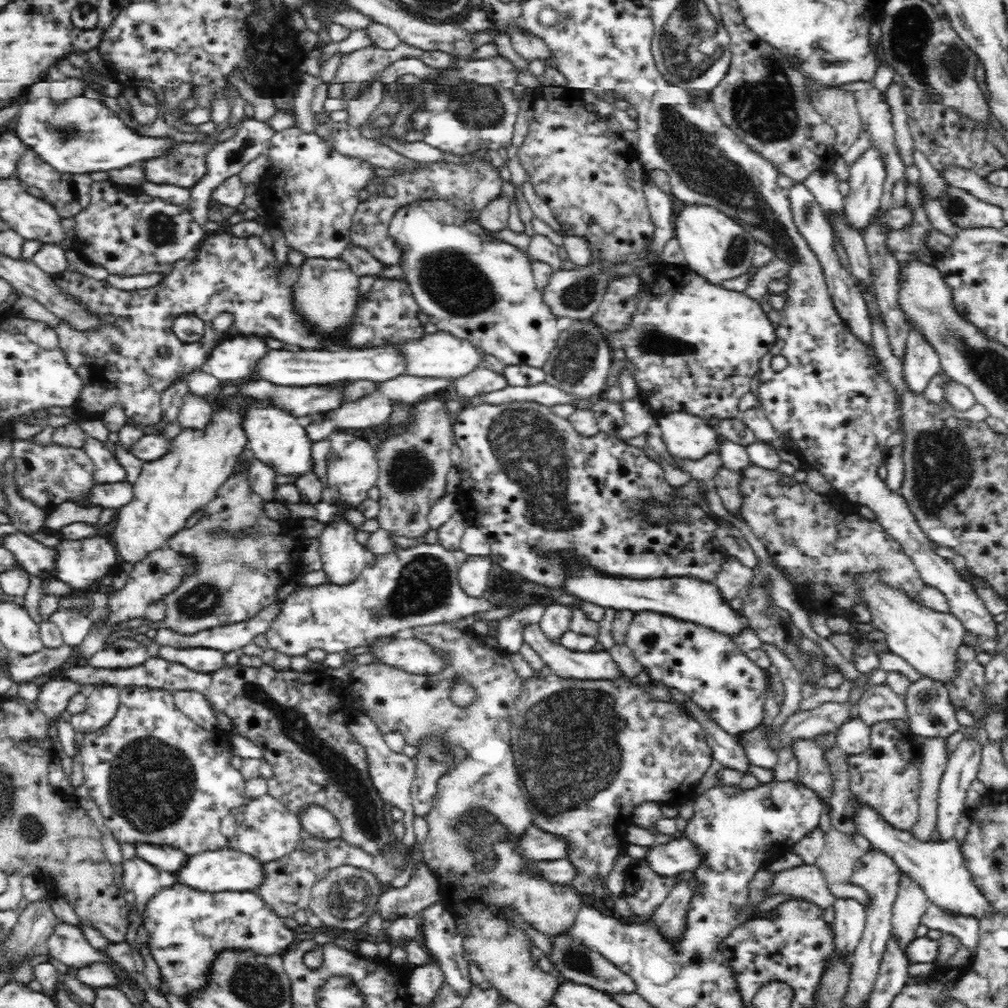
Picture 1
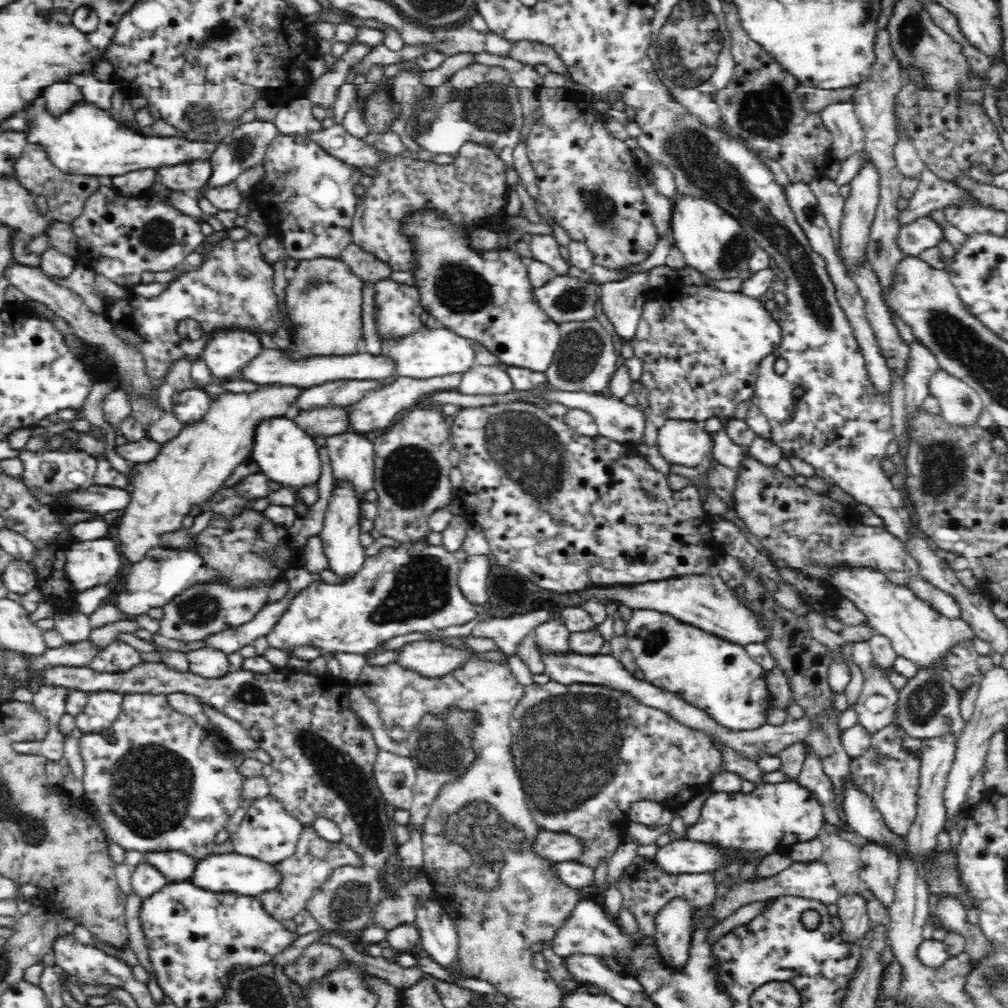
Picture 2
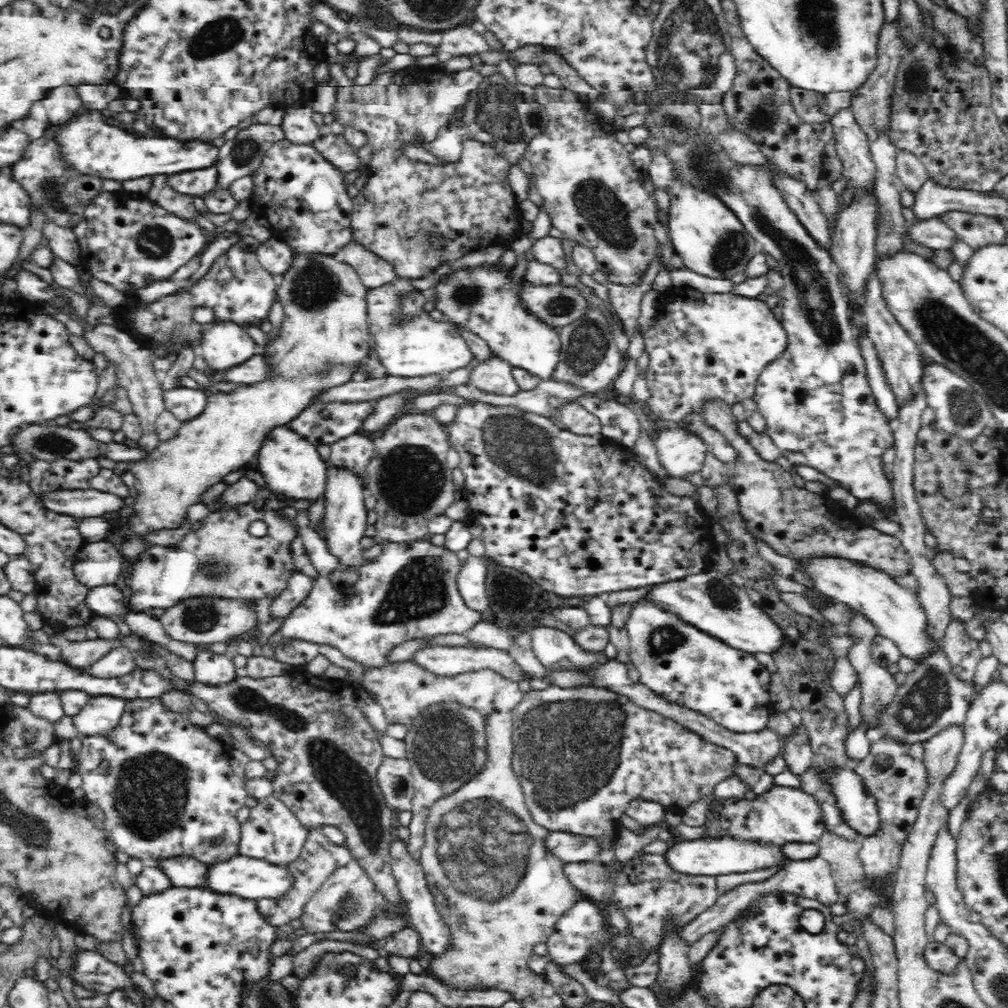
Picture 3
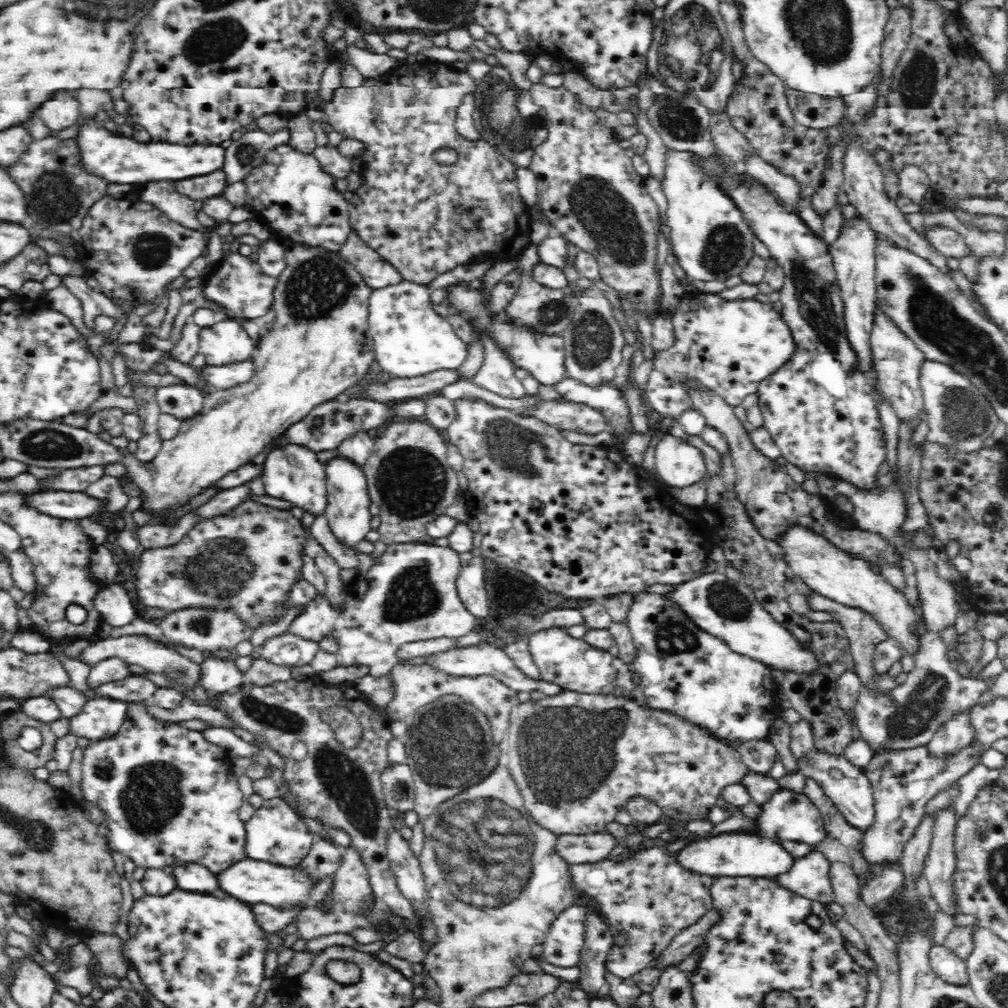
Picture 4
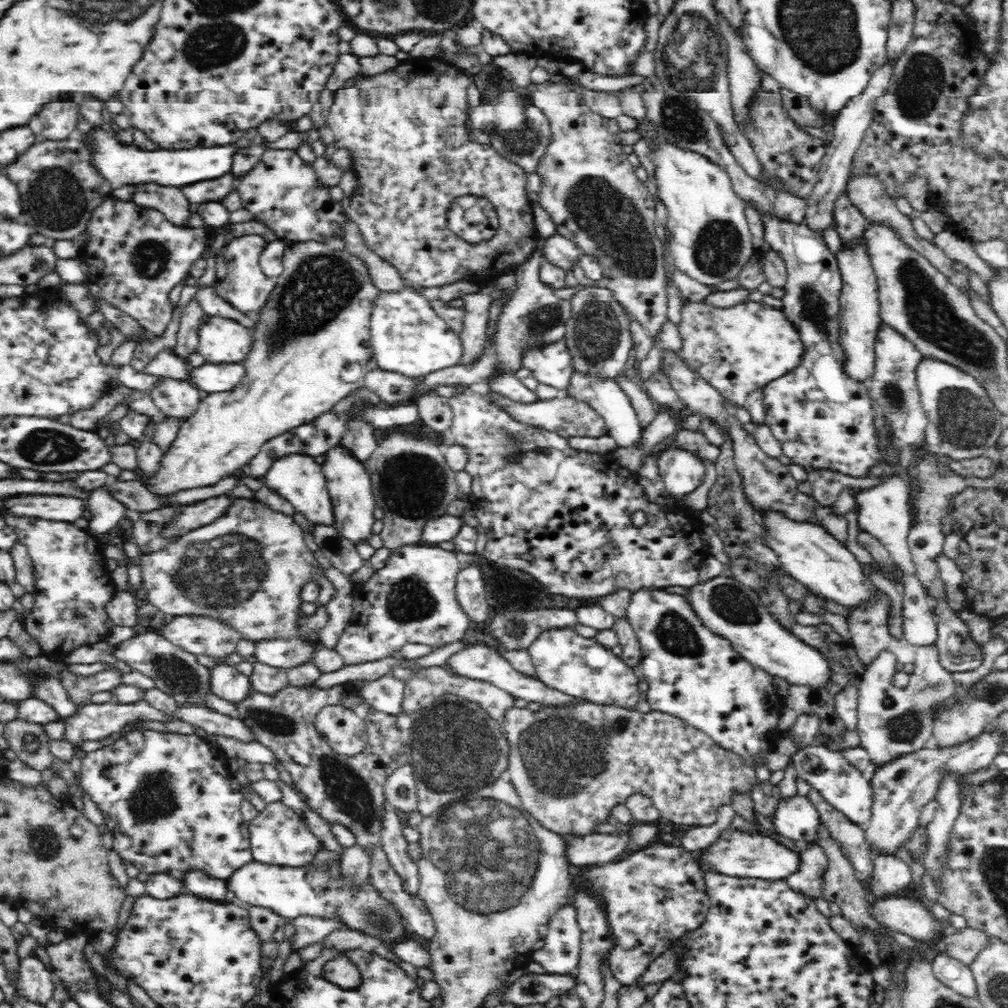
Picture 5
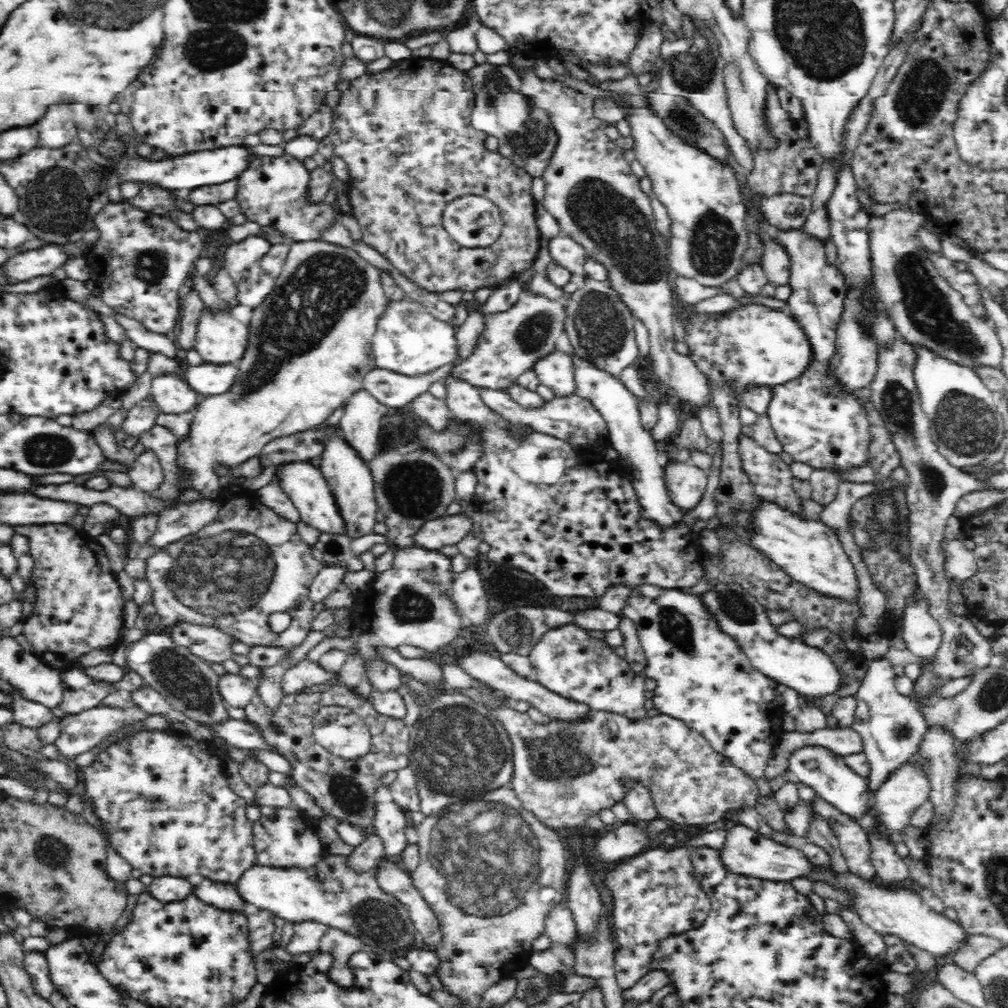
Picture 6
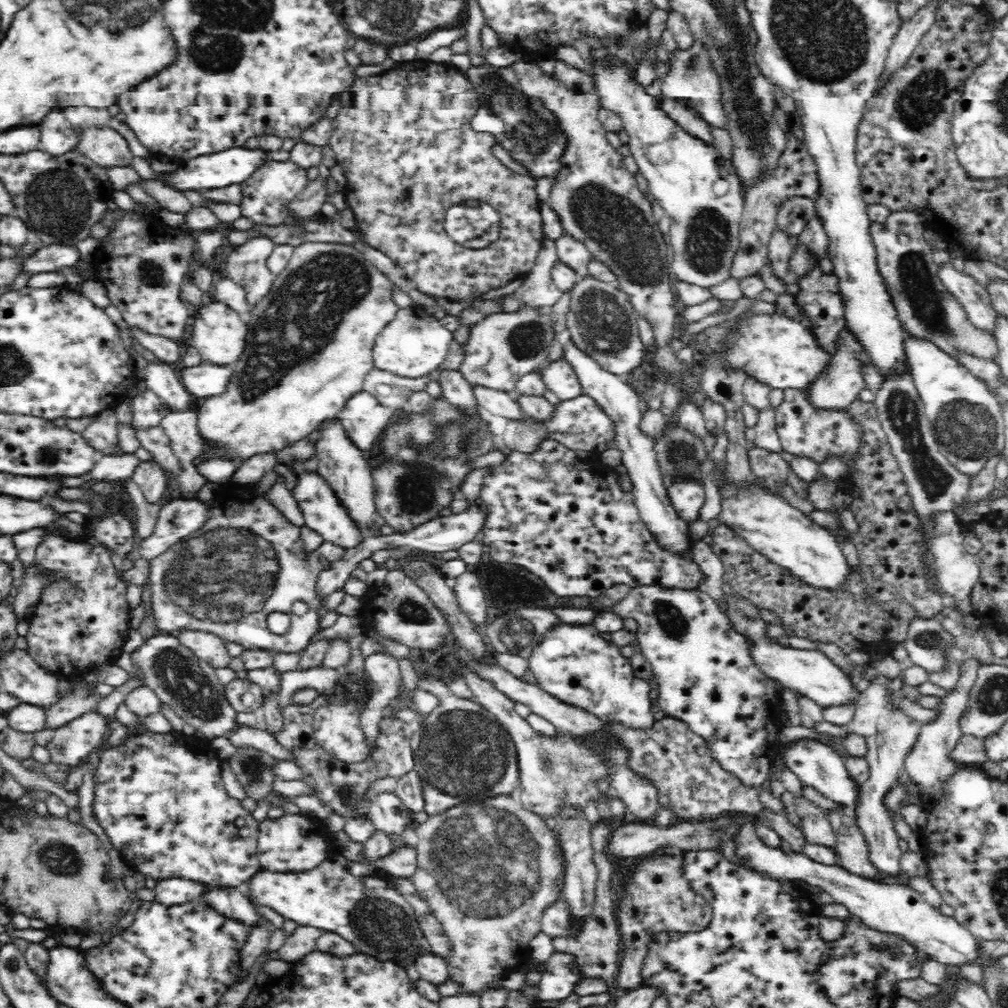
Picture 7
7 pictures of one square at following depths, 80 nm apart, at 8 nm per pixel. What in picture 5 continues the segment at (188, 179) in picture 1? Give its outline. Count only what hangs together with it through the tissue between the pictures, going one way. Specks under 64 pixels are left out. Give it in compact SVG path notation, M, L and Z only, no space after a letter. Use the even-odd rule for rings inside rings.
M230 173L216 178L199 180L192 184L182 185L179 189L191 203L202 204L208 201L221 201L235 188L236 181Z

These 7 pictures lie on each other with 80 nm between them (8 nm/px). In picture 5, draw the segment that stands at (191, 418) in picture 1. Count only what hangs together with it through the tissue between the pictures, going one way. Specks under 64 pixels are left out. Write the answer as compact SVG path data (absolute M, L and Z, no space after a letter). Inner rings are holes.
M166 377L164 382L160 380L160 384L151 388L147 396L166 417L185 420L198 410L204 394L190 381Z

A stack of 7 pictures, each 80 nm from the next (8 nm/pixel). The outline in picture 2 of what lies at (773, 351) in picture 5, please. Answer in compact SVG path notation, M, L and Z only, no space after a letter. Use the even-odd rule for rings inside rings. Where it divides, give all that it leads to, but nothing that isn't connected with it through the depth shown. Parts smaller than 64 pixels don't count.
M667 282L662 284L662 288L656 290L656 300L648 298L644 301L643 311L637 322L636 332L634 336L625 339L626 344L630 344L634 358L642 360L642 375L638 378L638 386L642 386L642 394L646 394L646 406L649 406L648 413L669 419L690 419L705 422L710 417L723 418L727 420L736 416L736 406L742 401L750 400L755 391L755 382L758 376L759 362L762 358L769 354L779 345L781 341L781 328L779 323L770 316L770 312L766 310L764 303L756 298L750 298L742 291L723 292L718 290L716 286L696 286L696 284L688 284L684 286L684 282Z

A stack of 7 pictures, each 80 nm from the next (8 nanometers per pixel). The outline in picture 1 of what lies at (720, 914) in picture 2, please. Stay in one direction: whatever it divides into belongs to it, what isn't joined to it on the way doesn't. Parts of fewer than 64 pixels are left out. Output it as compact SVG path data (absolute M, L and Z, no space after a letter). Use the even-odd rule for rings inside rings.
M802 865L792 869L786 869L778 872L778 876L774 878L774 888L770 890L770 896L776 894L788 894L804 902L809 902L814 906L817 906L822 912L827 908L834 906L837 898L830 892L828 883L821 875L821 872L815 865Z

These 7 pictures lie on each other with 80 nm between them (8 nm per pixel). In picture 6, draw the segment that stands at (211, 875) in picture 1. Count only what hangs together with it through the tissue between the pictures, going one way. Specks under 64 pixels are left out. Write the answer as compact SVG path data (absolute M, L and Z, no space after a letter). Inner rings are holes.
M327 854L310 868L280 868L274 866L252 865L237 878L235 890L246 904L254 904L276 916L280 916L290 922L312 920L324 923L330 927L336 927L352 935L358 935L365 943L366 949L382 952L385 956L399 956L404 958L404 952L414 947L415 932L411 925L408 910L399 904L396 898L382 892L379 889L375 871L362 872L350 870L345 863L344 855Z

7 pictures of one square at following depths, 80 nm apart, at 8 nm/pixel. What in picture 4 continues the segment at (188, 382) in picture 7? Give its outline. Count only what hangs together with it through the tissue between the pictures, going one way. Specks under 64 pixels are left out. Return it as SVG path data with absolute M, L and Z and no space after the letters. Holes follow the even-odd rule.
M252 358L240 363L224 366L204 366L202 377L206 379L207 390L226 390L244 382L250 382L256 376L256 364Z

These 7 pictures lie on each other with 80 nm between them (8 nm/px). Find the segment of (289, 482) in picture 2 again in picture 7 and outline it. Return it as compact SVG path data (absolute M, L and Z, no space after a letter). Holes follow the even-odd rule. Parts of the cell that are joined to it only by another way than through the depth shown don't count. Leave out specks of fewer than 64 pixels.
M310 470L298 472L296 484L292 488L292 496L296 499L298 508L302 511L302 516L304 516L306 522L305 526L316 531L324 540L330 540L337 546L344 546L347 548L346 550L354 548L356 544L362 544L360 540L365 535L354 527L336 494L318 472L310 472Z

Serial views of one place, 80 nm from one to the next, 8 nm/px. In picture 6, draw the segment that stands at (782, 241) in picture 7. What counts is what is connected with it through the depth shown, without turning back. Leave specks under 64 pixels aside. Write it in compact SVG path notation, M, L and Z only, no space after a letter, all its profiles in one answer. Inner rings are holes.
M773 240L764 243L760 263L768 283L777 287L787 284L790 278L790 259Z

